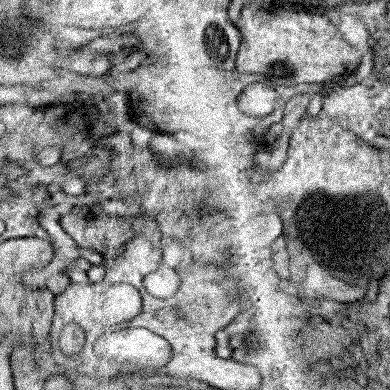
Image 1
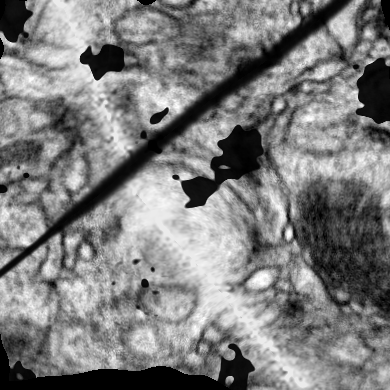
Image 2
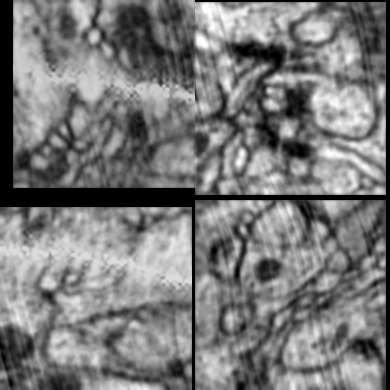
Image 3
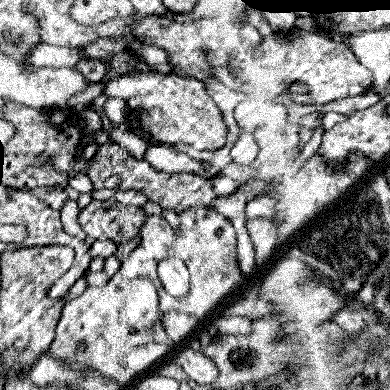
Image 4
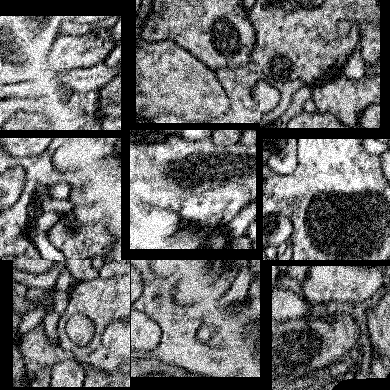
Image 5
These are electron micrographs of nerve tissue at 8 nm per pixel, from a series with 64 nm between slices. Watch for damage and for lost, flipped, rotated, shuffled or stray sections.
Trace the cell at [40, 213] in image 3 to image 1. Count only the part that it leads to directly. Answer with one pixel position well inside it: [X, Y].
[93, 230]

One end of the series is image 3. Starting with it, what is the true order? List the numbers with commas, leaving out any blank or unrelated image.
3, 2, 4, 1, 5

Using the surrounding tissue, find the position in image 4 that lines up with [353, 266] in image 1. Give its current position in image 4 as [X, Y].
[346, 254]

